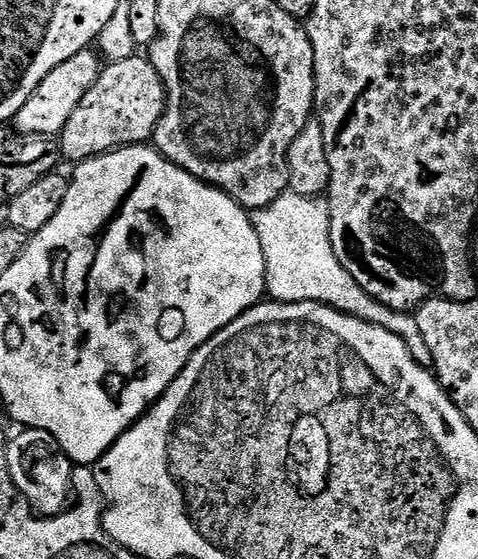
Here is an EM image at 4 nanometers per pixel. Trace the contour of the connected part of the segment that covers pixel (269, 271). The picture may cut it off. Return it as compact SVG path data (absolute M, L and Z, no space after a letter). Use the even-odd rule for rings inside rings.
M288 190L280 195L274 203L263 209L252 212L255 233L259 233L259 241L265 258L265 290L270 300L279 303L322 303L325 307L333 307L356 319L367 321L371 325L379 325L387 329L387 333L395 333L407 345L411 357L420 367L432 368L431 353L427 349L427 341L423 341L423 333L419 333L416 314L407 311L396 311L371 297L363 289L359 289L359 281L339 265L339 257L335 257L335 249L331 245L329 232L329 204L324 198L312 195L297 195Z

